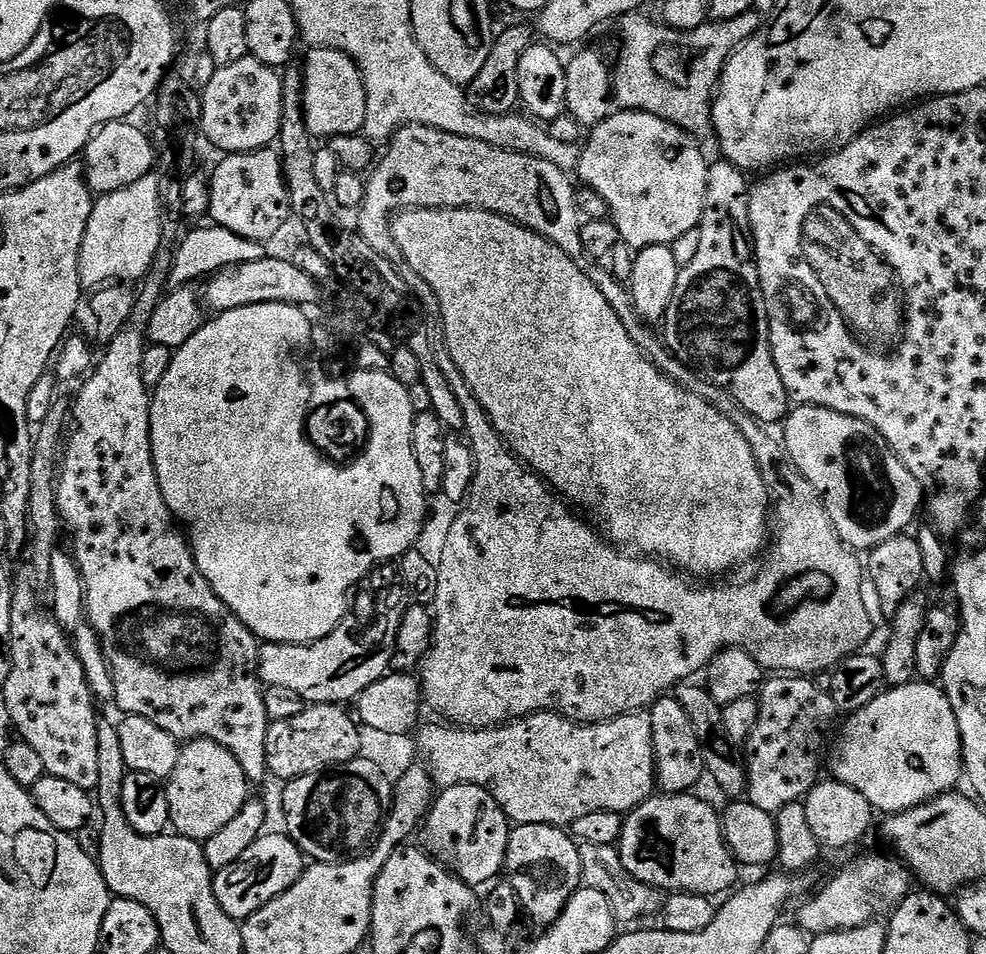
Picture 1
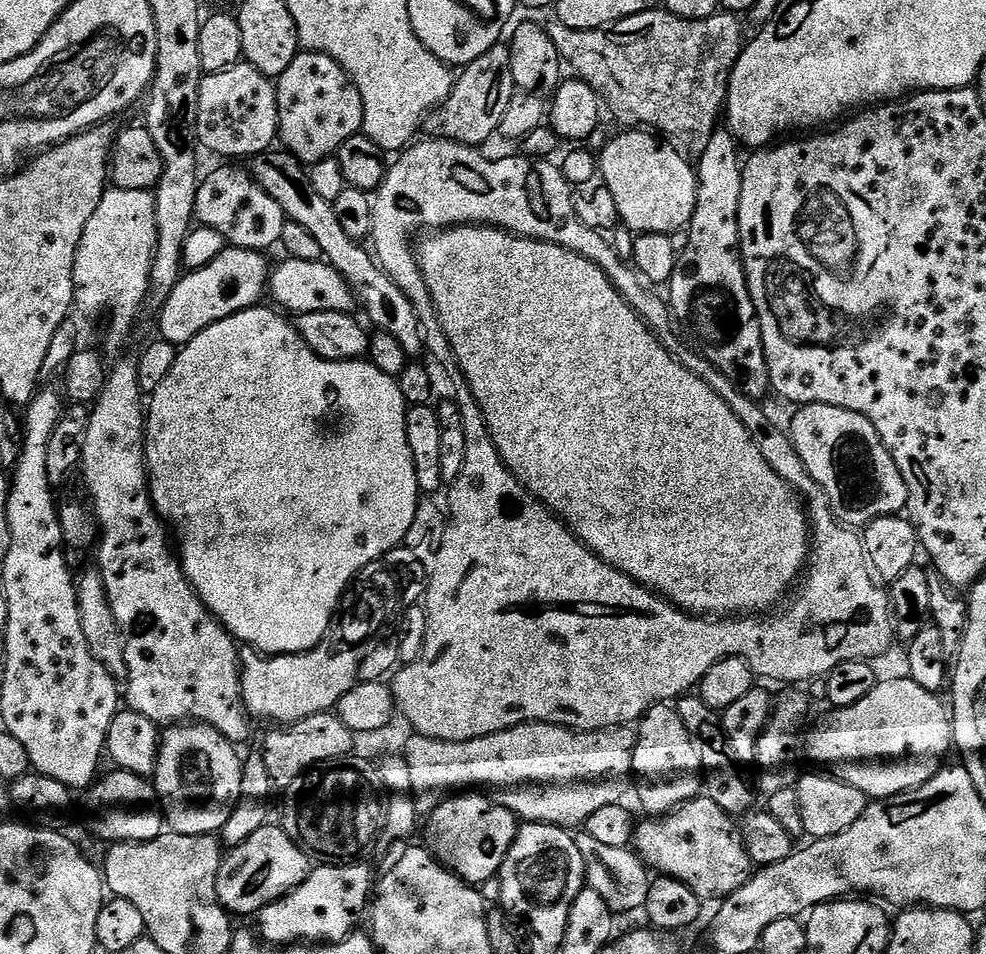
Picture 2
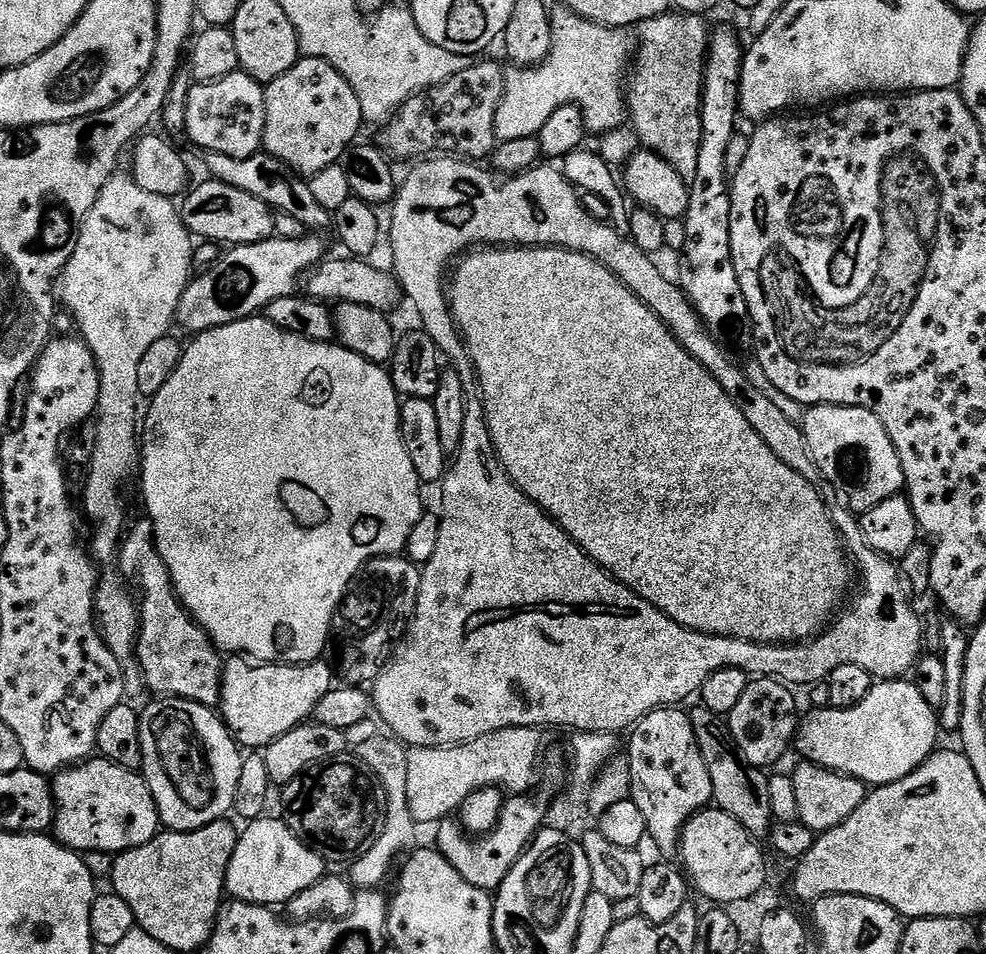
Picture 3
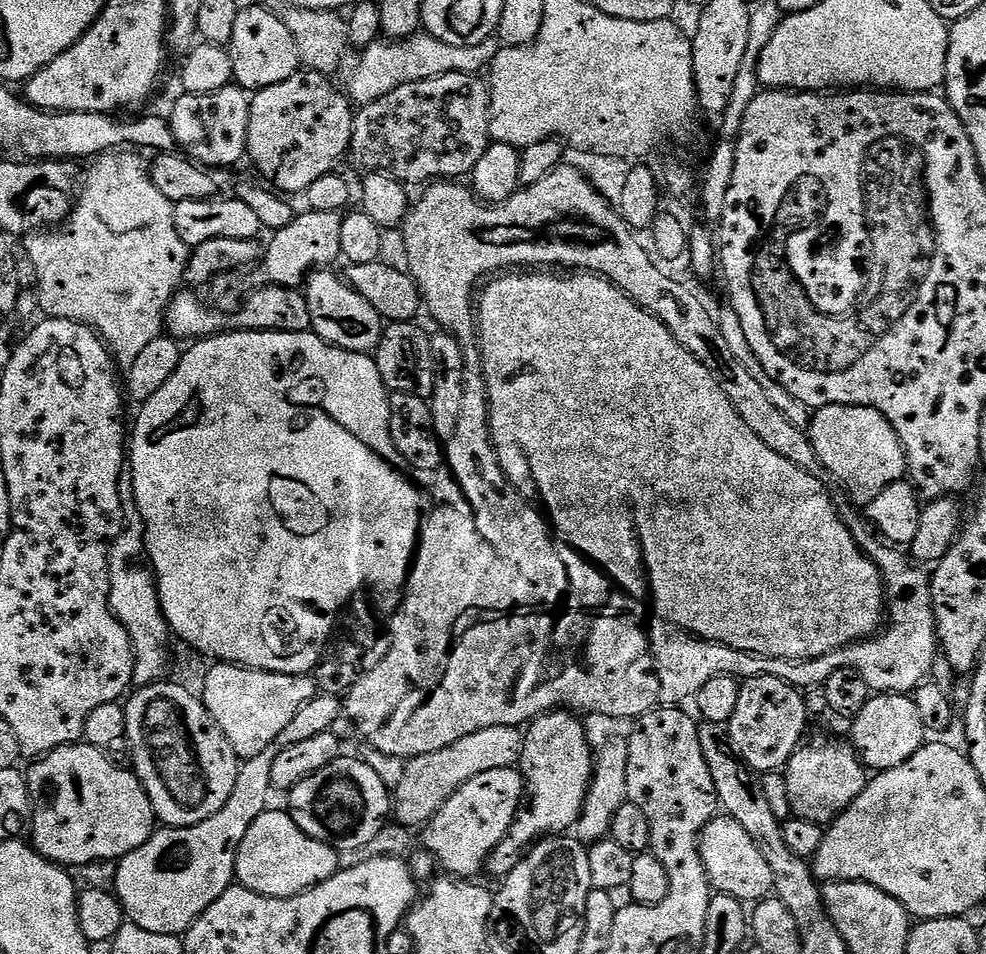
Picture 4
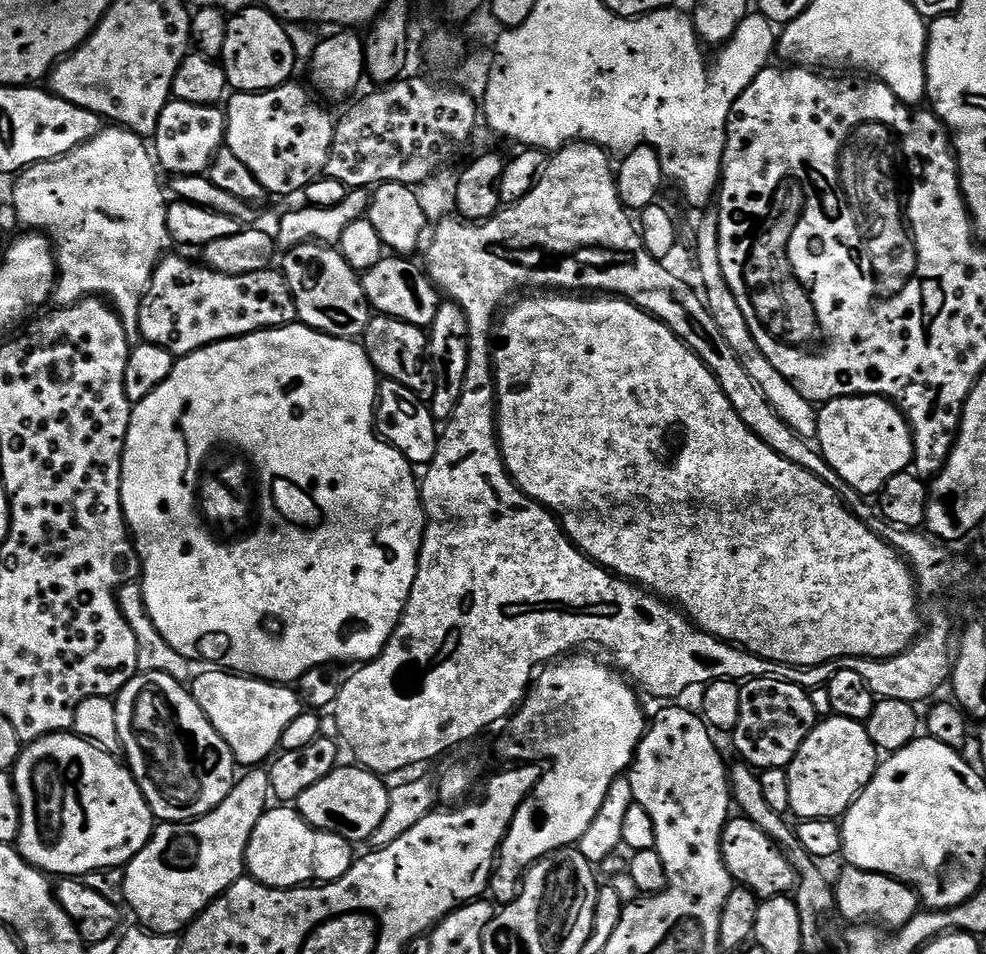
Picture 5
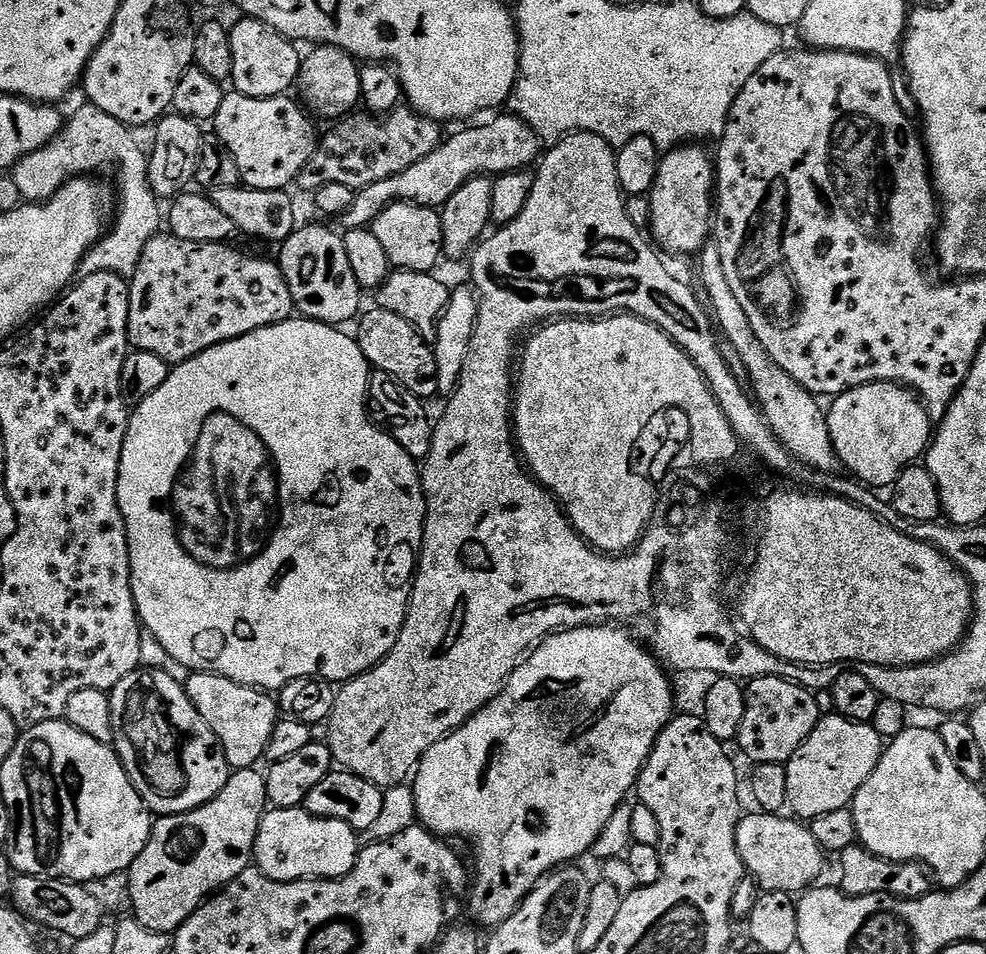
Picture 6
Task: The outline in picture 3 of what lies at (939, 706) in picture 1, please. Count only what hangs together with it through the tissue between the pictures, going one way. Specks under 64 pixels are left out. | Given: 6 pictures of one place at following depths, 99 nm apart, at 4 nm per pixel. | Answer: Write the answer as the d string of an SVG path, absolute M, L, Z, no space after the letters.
M904 678L886 680L873 683L870 694L858 706L853 708L812 708L809 716L799 721L794 737L795 751L800 751L805 761L809 764L817 764L819 768L825 768L831 772L841 772L843 776L853 776L866 786L879 786L881 784L893 784L906 774L918 770L926 758L937 751L936 734L937 709L932 708L918 694L916 685Z

